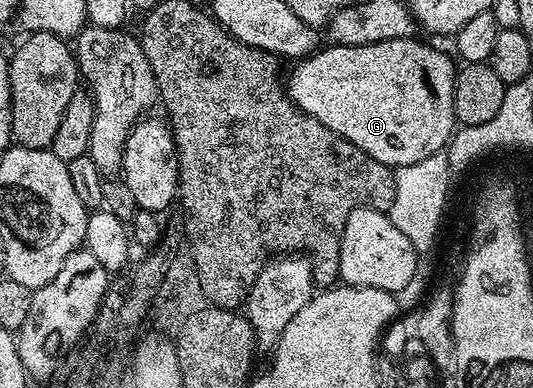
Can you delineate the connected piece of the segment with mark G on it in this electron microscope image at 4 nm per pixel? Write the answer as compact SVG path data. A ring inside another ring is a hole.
M412 36L367 46L334 43L300 58L287 73L287 92L307 115L390 167L442 152L455 132L454 58Z

